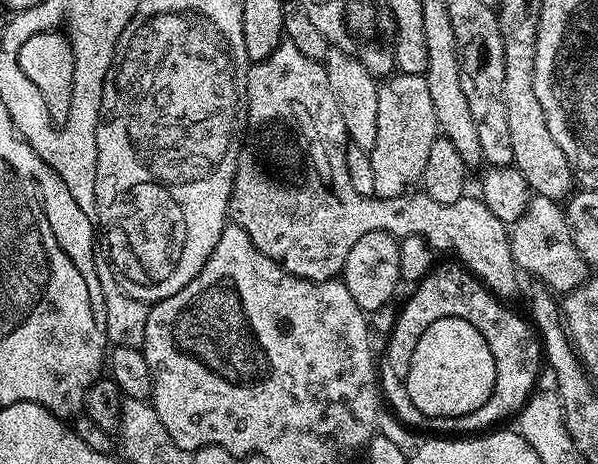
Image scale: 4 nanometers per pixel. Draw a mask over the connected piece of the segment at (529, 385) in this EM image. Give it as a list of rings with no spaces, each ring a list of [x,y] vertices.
[[[434,266],[429,274],[412,288],[412,291],[414,290],[413,296],[406,301],[405,308],[401,307],[397,312],[397,318],[400,319],[401,323],[395,320],[394,329],[390,334],[383,359],[393,359],[392,371],[397,371],[397,367],[408,371],[409,368],[405,365],[405,359],[411,361],[411,356],[409,355],[409,327],[425,327],[425,323],[429,323],[429,319],[433,319],[433,315],[459,317],[463,321],[475,325],[475,329],[479,329],[479,333],[483,333],[483,341],[487,341],[487,345],[491,349],[491,357],[495,361],[495,385],[491,389],[491,397],[487,397],[487,401],[483,401],[483,405],[479,405],[479,409],[475,409],[466,415],[461,415],[461,427],[473,427],[477,433],[485,433],[498,425],[504,424],[501,423],[504,419],[510,418],[509,420],[512,420],[538,386],[537,370],[543,367],[541,340],[532,322],[522,312],[521,316],[519,312],[512,311],[509,308],[512,306],[506,305],[502,300],[498,299],[476,275],[469,272],[464,266],[456,266]]]

